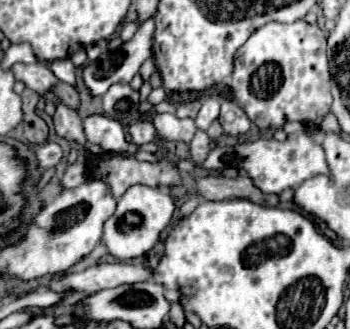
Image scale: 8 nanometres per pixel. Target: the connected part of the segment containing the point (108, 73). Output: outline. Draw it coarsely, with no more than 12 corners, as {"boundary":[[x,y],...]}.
{"boundary":[[153,19],[129,43],[83,67],[85,87],[101,97],[129,83],[151,57]]}

